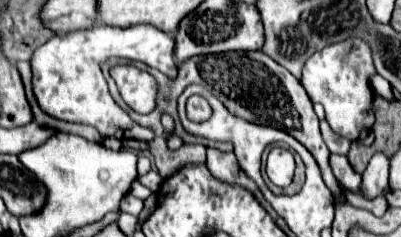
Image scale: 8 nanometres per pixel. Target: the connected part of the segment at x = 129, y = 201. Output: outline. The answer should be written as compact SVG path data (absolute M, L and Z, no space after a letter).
M126 196L124 202L120 204L120 212L128 212L128 214L138 216L140 210L142 210L142 206L144 206L142 200L138 200L138 198L134 198L134 196Z

